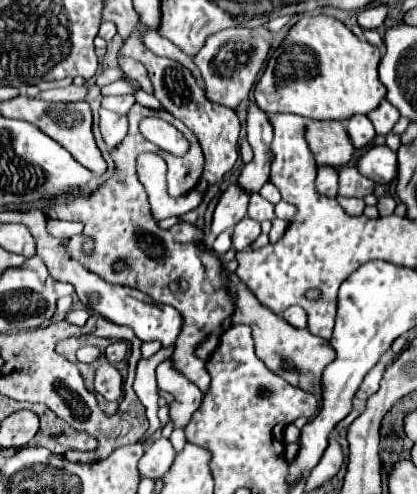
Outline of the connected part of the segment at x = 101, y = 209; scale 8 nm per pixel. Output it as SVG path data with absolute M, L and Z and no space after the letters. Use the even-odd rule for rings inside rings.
M135 103L127 117L129 117L129 133L127 133L125 141L121 143L121 147L111 151L111 155L117 163L115 177L109 179L103 187L99 187L91 195L75 197L71 203L57 201L57 203L43 207L43 211L55 219L85 223L83 233L77 237L71 237L67 251L71 257L81 261L81 265L85 265L89 271L101 275L109 283L137 287L137 289L145 291L147 295L151 295L157 303L167 303L167 305L173 305L177 311L181 311L181 315L185 317L185 327L177 339L173 363L177 369L181 369L185 373L185 377L189 377L193 383L197 383L199 389L205 393L209 389L209 373L205 369L205 361L195 355L195 347L211 335L221 337L221 333L223 333L221 323L231 315L233 299L225 287L223 265L221 265L219 257L215 257L213 251L205 245L203 231L197 229L195 225L179 223L179 225L173 225L169 231L159 229L157 221L151 217L149 197L147 197L145 189L141 189L141 181L137 179L137 169L135 169L135 165L137 165L135 161L141 153L145 153L145 151L157 153L159 157L165 159L167 164L168 194L172 197L181 197L189 193L199 183L203 165L205 165L205 157L203 157L203 151L201 151L193 131L189 131L181 121L177 121L167 111L149 109L149 107L143 107L141 103ZM145 115L157 115L157 117L165 119L167 123L171 123L173 127L181 129L181 133L191 143L189 151L183 157L177 157L177 155L163 151L155 143L147 141L139 131L139 121ZM87 239L93 241L91 255L83 253L83 249L81 249ZM119 261L125 263L125 269L113 271L113 265Z

